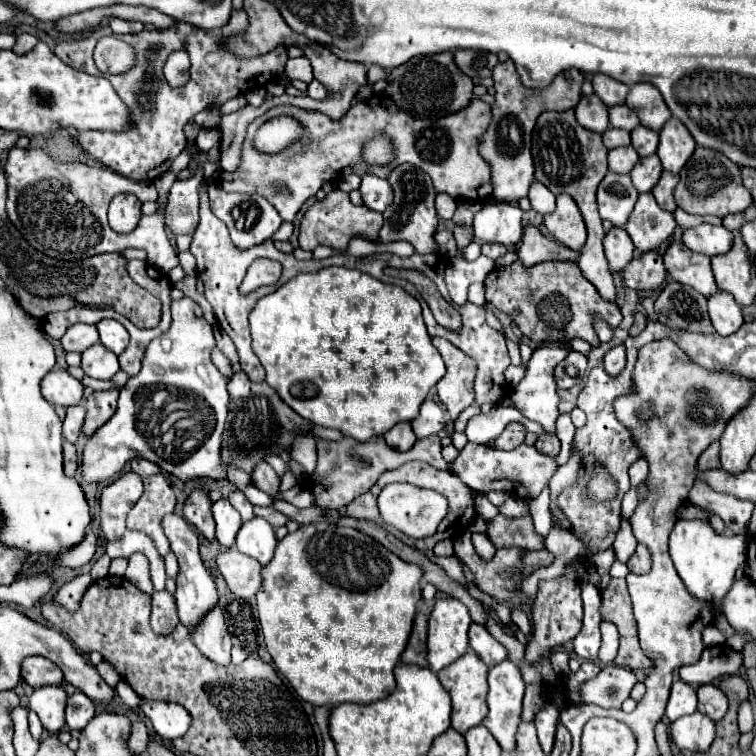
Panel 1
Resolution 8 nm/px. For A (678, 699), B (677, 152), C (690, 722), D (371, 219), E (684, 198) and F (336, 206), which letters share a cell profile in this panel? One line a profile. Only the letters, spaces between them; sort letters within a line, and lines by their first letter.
A
B
C
D F
E

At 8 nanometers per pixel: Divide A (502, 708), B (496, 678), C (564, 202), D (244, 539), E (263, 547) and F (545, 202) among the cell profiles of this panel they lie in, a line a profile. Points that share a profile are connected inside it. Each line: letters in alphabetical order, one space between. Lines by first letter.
A B
C
D E
F

